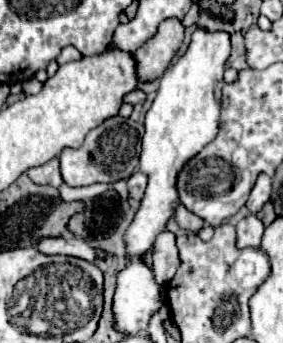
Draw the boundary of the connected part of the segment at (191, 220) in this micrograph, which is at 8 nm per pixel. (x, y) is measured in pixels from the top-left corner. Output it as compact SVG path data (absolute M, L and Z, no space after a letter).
M177 205L177 211L175 211L175 221L179 223L179 227L183 227L183 229L189 229L189 231L201 231L203 229L203 219L201 217L197 217L197 215L193 215L191 211L187 211L187 207L183 207L183 205Z

